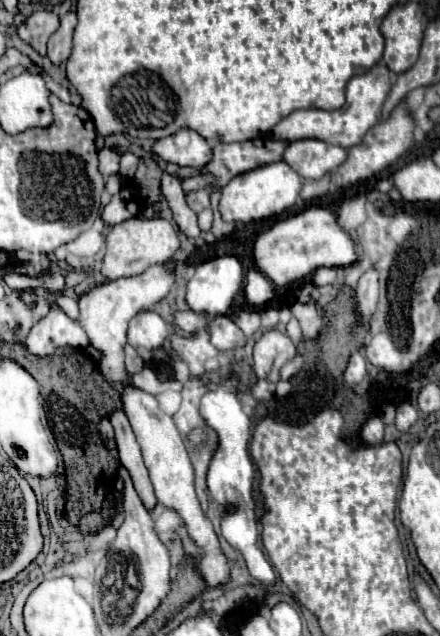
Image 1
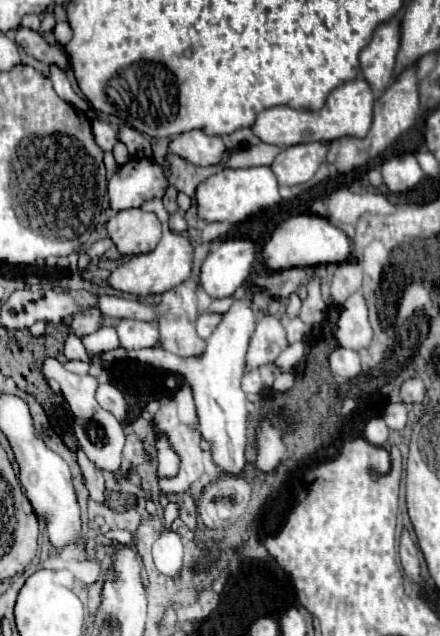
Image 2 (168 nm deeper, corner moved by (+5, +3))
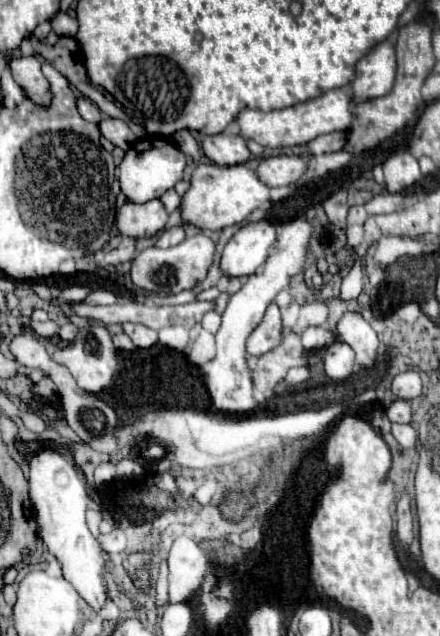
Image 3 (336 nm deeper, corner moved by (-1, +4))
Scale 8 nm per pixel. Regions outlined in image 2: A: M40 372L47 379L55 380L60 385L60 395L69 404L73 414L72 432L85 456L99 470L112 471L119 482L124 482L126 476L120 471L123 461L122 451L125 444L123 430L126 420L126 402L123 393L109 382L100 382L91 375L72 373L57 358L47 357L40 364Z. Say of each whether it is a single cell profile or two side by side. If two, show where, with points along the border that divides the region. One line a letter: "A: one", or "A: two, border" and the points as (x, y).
A: two, border (100, 382), (94, 392), (95, 399), (123, 423)

